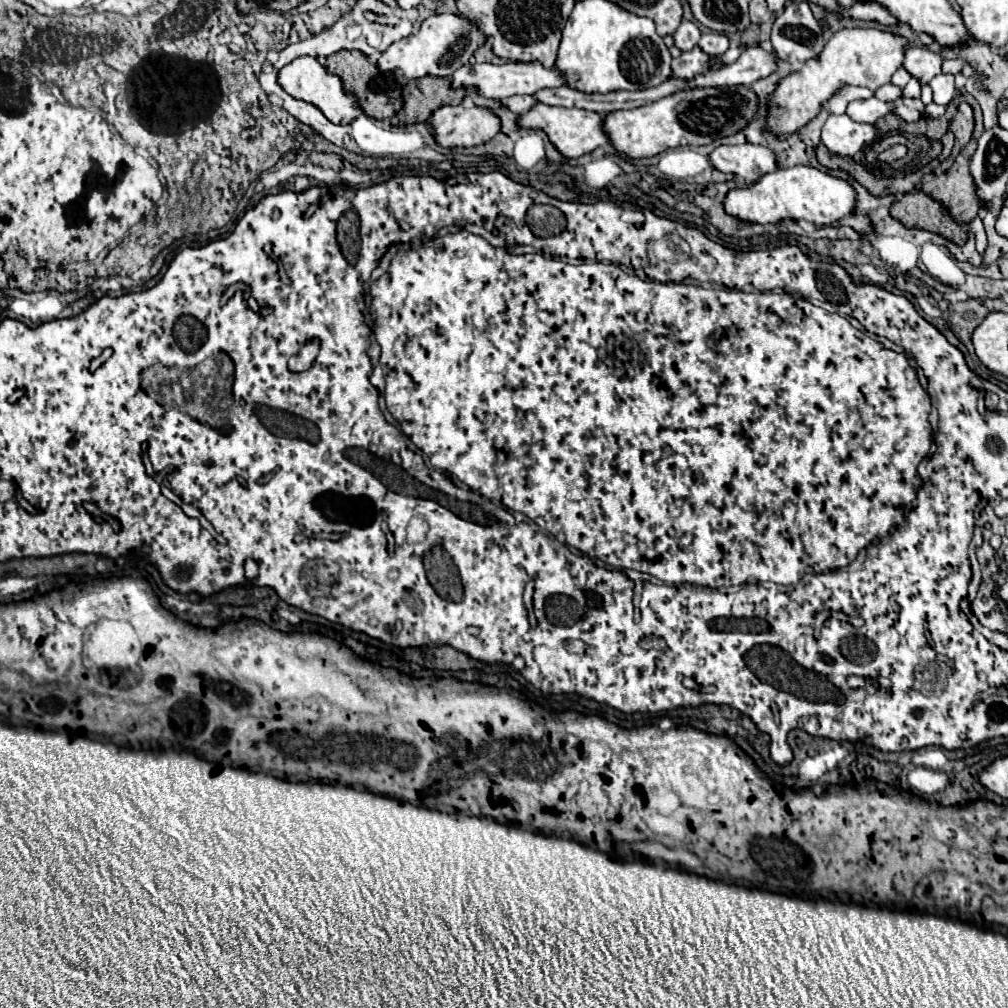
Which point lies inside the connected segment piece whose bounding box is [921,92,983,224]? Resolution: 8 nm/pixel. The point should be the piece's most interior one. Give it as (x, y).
(955, 190)

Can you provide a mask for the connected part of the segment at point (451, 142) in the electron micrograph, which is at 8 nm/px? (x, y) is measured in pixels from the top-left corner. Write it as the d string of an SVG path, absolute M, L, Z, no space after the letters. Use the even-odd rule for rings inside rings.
M443 106L431 116L435 142L443 148L471 148L485 144L499 132L499 118L485 108Z

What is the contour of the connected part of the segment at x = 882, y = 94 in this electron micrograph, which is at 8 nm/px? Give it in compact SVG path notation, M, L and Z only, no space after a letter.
M883 84L877 92L875 92L875 96L879 98L879 100L897 100L899 96L901 96L901 88L899 86L893 86L893 84Z

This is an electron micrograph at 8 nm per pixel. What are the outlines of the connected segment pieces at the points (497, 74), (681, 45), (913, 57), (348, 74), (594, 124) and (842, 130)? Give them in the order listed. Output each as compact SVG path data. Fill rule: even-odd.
M505 62L505 64L475 64L475 66L461 66L455 70L451 78L453 88L475 88L483 98L507 98L513 94L533 94L541 88L557 88L563 86L565 78L559 70L547 70L539 62L523 64L523 62Z
M683 20L681 26L677 28L677 32L673 34L673 38L675 38L675 46L677 46L681 52L685 52L685 50L691 50L691 48L697 46L697 42L699 42L699 38L701 38L701 32L699 32L699 28L697 28L693 22Z
M919 46L919 48L909 48L905 52L905 60L901 66L921 84L927 84L933 76L941 72L941 62L943 60L935 52L931 52L925 46Z
M341 50L341 52L331 54L325 60L325 68L327 68L327 72L331 72L343 80L343 88L347 88L347 92L351 92L359 100L359 108L367 116L377 118L377 120L385 120L385 118L395 116L401 110L401 106L403 106L403 98L401 98L403 82L401 82L401 78L395 74L377 70L377 66L371 64L367 60L367 56L361 54L359 50Z
M535 104L527 114L521 114L517 118L519 128L533 128L543 130L549 138L549 142L565 156L565 158L579 158L583 154L589 154L597 146L607 144L607 134L601 130L603 118L597 112L587 112L579 108L555 108L545 104Z
M831 114L821 132L821 142L831 154L839 156L855 156L865 144L871 144L873 140L875 128L871 124L853 122L847 114Z

